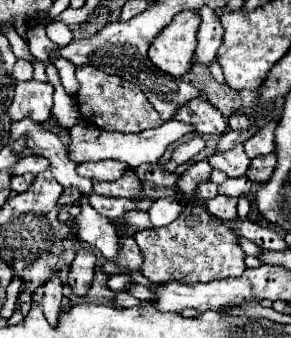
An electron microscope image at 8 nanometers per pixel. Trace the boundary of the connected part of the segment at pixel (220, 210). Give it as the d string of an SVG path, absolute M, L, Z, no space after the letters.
M217 195L209 201L205 201L207 211L221 219L221 221L235 221L237 219L237 199L235 197L225 197L225 195Z

